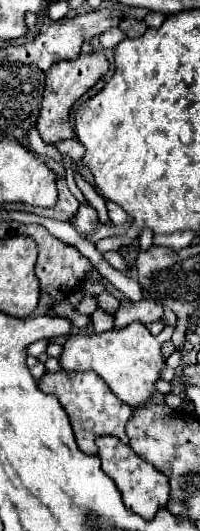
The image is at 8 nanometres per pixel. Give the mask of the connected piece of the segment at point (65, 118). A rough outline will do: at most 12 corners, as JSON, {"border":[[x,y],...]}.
{"border":[[81,53],[47,73],[37,129],[45,143],[75,137],[73,103],[109,69]]}

